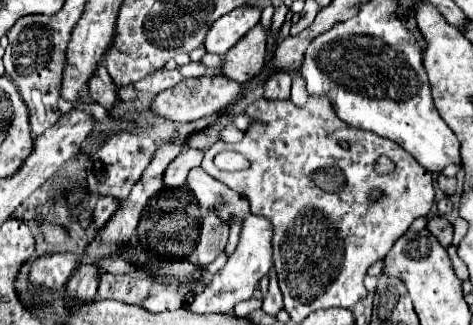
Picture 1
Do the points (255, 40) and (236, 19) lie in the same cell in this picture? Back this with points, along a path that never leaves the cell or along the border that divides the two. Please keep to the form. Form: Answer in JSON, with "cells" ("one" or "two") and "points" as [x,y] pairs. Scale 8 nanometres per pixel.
{"cells":"two","points":[[229,52],[229,50],[232,50],[237,45],[238,41],[241,41],[241,38],[245,37],[245,34],[249,33],[249,30],[260,24]]}

